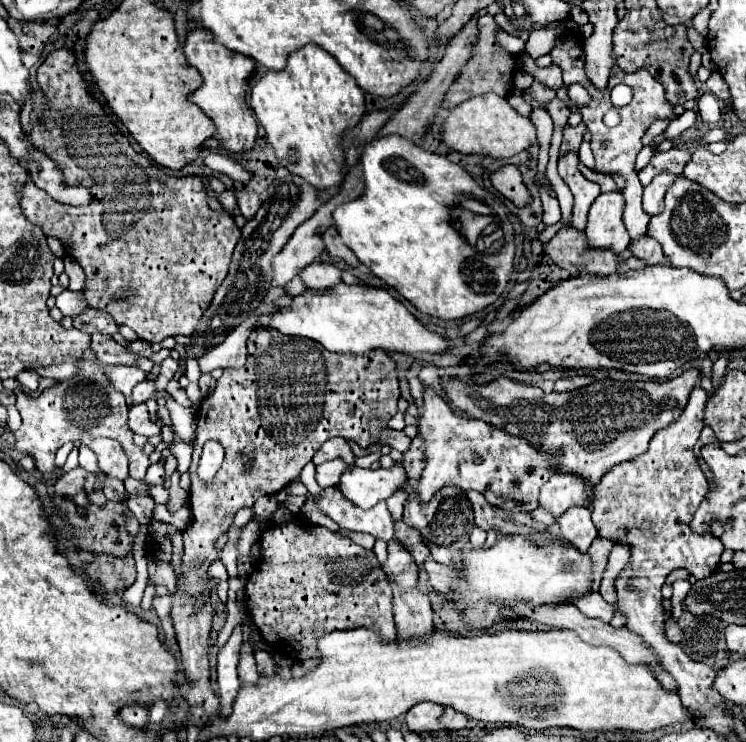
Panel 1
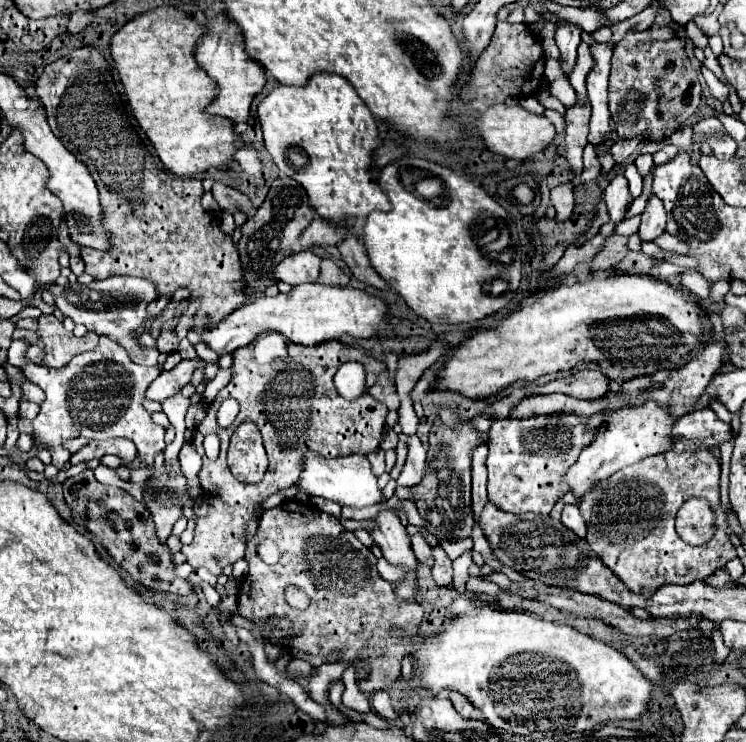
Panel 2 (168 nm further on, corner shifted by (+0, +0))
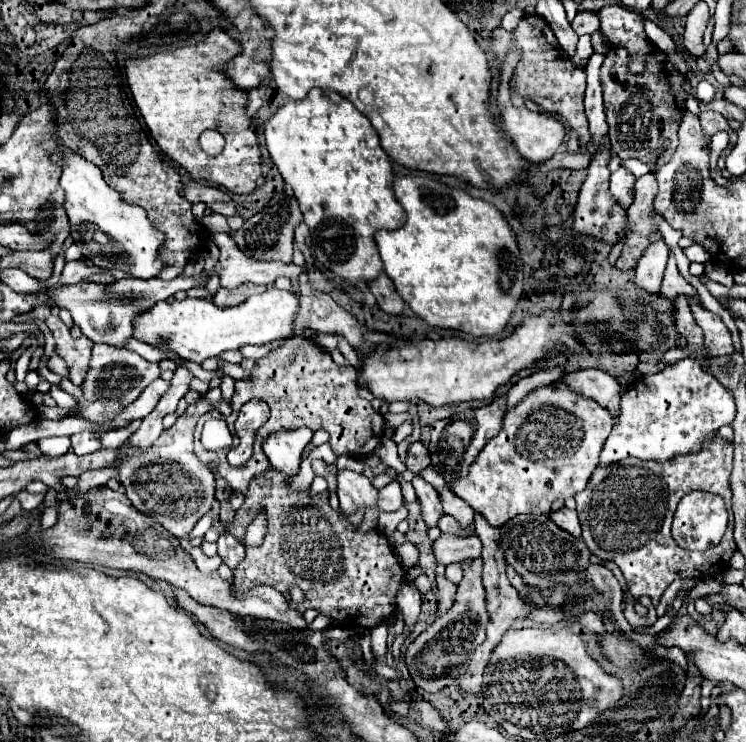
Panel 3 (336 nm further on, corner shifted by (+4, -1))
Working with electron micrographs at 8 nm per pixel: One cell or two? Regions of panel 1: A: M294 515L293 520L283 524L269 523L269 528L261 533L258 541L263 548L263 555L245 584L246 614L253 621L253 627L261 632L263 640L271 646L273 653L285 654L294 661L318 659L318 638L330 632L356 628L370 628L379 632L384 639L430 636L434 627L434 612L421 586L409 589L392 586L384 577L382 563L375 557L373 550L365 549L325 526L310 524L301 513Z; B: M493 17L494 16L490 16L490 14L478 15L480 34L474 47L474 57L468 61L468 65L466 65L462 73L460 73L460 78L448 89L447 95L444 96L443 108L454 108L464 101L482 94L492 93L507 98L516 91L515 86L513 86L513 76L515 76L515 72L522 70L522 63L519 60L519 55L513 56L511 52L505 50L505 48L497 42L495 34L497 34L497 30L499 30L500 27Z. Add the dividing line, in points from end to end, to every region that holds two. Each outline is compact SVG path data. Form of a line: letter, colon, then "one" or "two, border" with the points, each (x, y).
A: two, border (392, 586), (391, 609), (398, 638)
B: one

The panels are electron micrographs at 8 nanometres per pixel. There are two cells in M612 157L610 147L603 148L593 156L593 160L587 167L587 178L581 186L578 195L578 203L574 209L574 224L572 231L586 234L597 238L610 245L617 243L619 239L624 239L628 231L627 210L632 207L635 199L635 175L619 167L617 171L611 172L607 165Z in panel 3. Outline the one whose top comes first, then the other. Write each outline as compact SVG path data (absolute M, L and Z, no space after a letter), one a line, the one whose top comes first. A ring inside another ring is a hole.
M610 147L603 148L599 153L593 156L593 160L587 167L587 178L581 186L578 195L578 203L574 209L574 224L572 231L586 234L597 238L610 245L617 243L619 239L624 239L628 231L627 210L619 205L610 191L610 173L607 165L612 157Z
M619 167L617 171L610 173L610 191L613 197L615 197L615 200L625 210L632 207L635 199L636 182L637 178L635 178L635 175L624 167Z

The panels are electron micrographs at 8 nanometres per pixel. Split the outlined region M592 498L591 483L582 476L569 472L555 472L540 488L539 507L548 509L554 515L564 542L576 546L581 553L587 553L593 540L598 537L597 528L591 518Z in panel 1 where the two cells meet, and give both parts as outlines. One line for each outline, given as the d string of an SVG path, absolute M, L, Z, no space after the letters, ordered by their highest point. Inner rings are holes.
M555 472L540 488L539 507L548 509L555 517L567 508L591 506L593 487L588 480L569 472Z
M591 506L567 508L556 523L564 542L576 546L581 553L587 553L593 540L598 537L597 528L591 518Z

